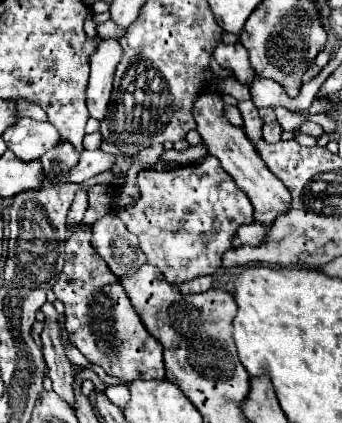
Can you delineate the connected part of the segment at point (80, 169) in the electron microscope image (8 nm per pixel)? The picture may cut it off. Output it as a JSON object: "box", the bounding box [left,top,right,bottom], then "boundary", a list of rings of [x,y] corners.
{"box":[42,150,116,184],"boundary":[[[84,150],[80,154],[80,160],[78,164],[70,170],[70,174],[66,174],[66,178],[50,178],[50,174],[42,172],[42,180],[48,180],[48,182],[76,182],[76,184],[82,184],[84,180],[104,172],[104,170],[110,170],[112,164],[116,162],[116,158],[112,154],[106,154],[102,150]]]}

